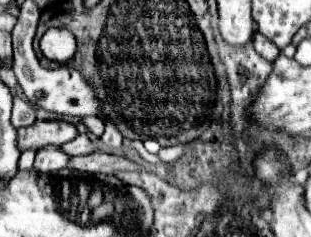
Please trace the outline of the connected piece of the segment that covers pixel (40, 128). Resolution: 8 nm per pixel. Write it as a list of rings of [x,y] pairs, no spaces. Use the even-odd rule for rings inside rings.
[[[35,122],[27,128],[17,130],[17,146],[21,152],[25,150],[41,150],[43,146],[57,146],[73,140],[77,136],[77,128],[67,122]]]

